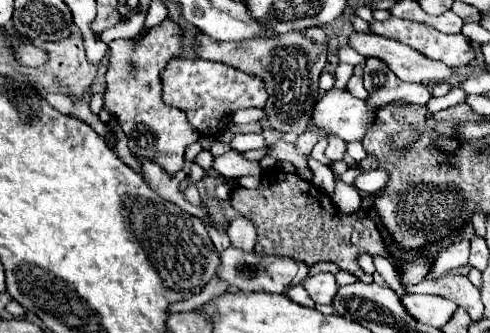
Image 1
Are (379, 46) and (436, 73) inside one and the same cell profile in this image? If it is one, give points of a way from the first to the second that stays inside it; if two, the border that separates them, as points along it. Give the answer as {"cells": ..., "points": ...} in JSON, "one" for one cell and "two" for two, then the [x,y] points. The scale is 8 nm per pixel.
{"cells":"one","points":[[408,62]]}

